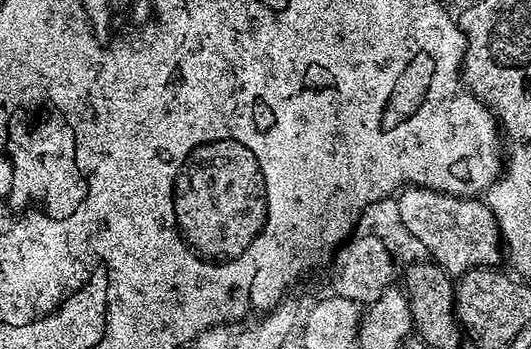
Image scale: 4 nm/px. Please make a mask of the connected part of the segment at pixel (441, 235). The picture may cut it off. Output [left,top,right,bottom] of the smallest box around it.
[395,186,503,276]

